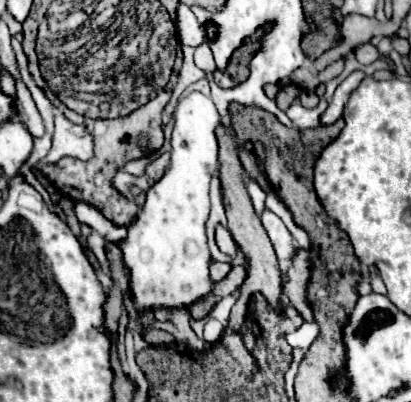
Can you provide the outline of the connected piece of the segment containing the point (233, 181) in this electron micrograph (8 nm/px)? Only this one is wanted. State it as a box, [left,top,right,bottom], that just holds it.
[216,124,282,310]

